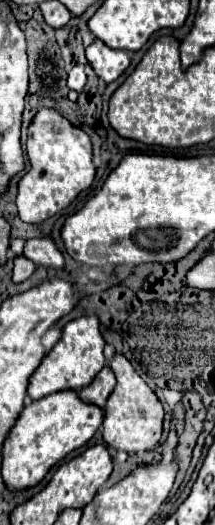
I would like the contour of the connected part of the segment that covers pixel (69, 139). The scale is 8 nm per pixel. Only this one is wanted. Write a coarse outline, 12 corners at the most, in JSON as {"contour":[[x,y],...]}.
{"contour":[[58,111],[28,129],[18,215],[42,223],[94,181],[90,137]]}

